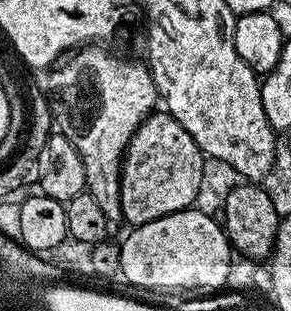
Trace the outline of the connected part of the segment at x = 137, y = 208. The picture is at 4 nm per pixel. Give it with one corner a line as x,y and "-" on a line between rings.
152,112
137,128
137,132
129,140
126,152
123,153
123,171
121,172
121,208
123,209
122,221
128,222
128,227
144,226
161,216
175,214
179,210
194,207
198,188
201,186
202,166
204,153
181,128
181,124
166,112

